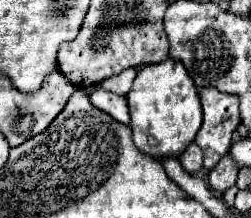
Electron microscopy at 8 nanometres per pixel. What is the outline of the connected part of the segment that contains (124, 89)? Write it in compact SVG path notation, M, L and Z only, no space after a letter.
M131 67L131 69L127 69L127 71L119 73L119 75L107 77L105 81L99 81L99 83L95 83L95 85L89 85L89 87L85 87L85 89L81 89L81 91L83 91L85 95L91 95L95 89L107 89L107 91L117 93L117 95L127 95L129 89L131 89L131 85L133 85L135 75L137 75L137 69Z

